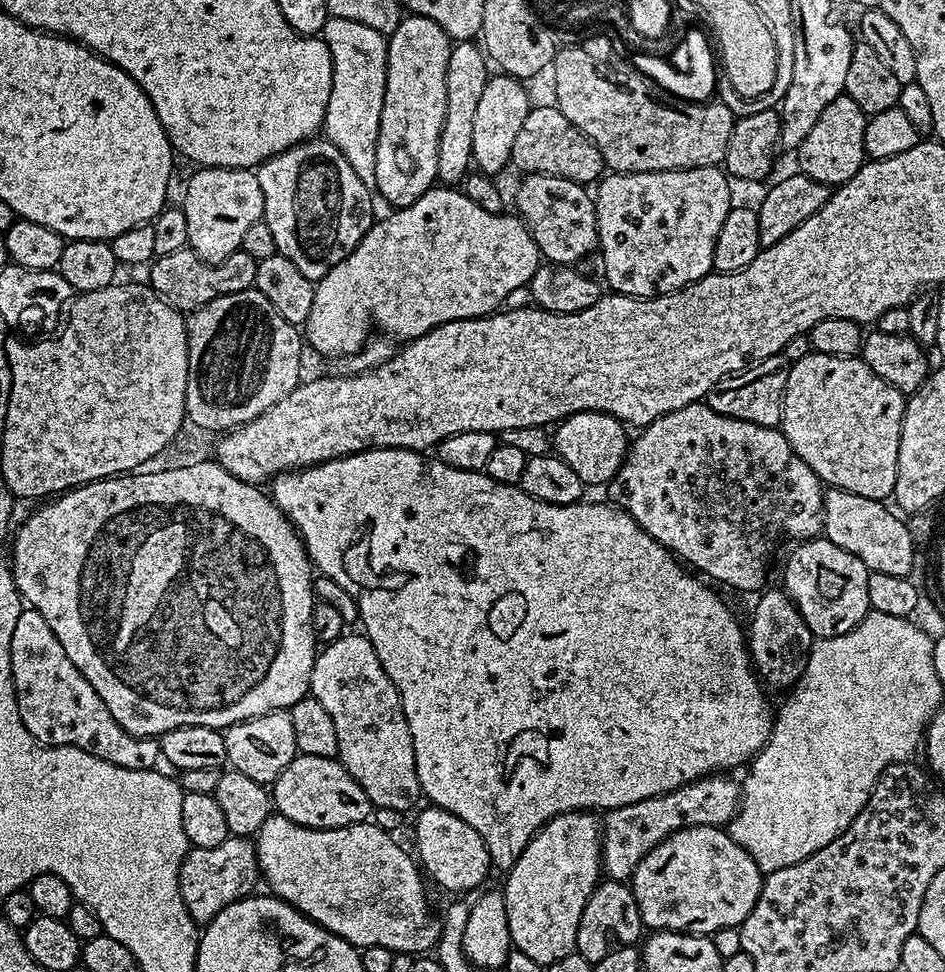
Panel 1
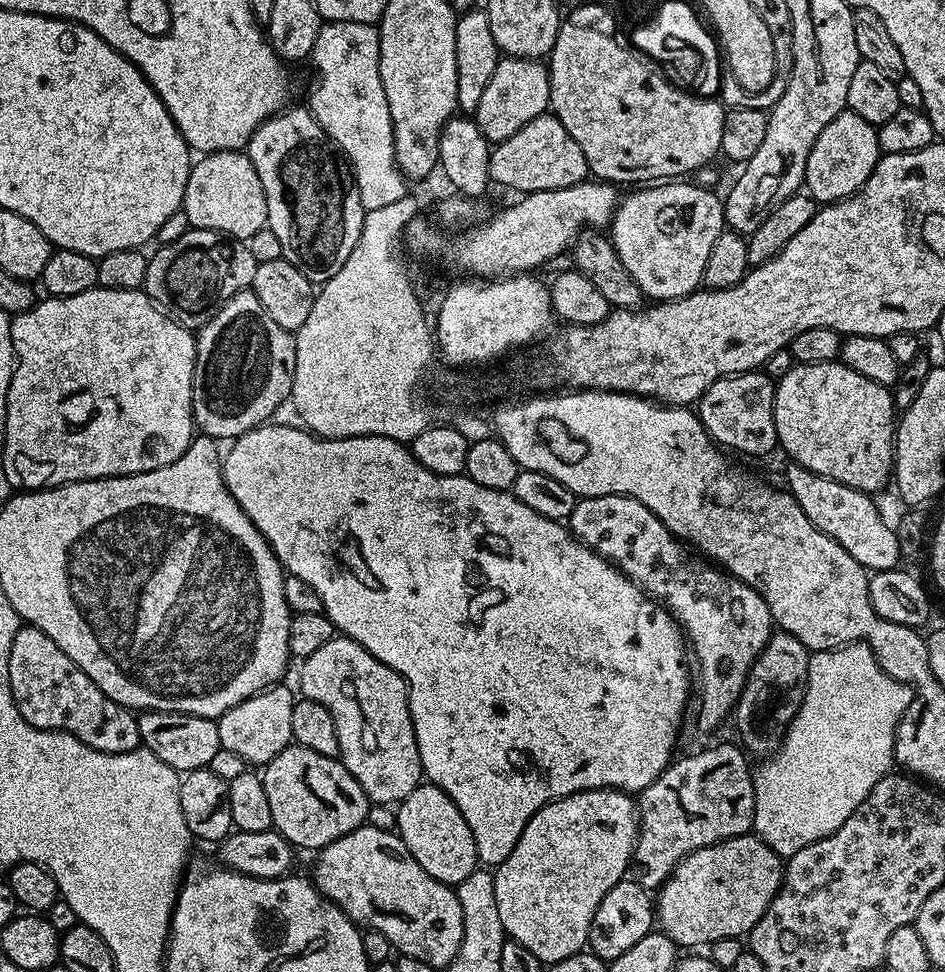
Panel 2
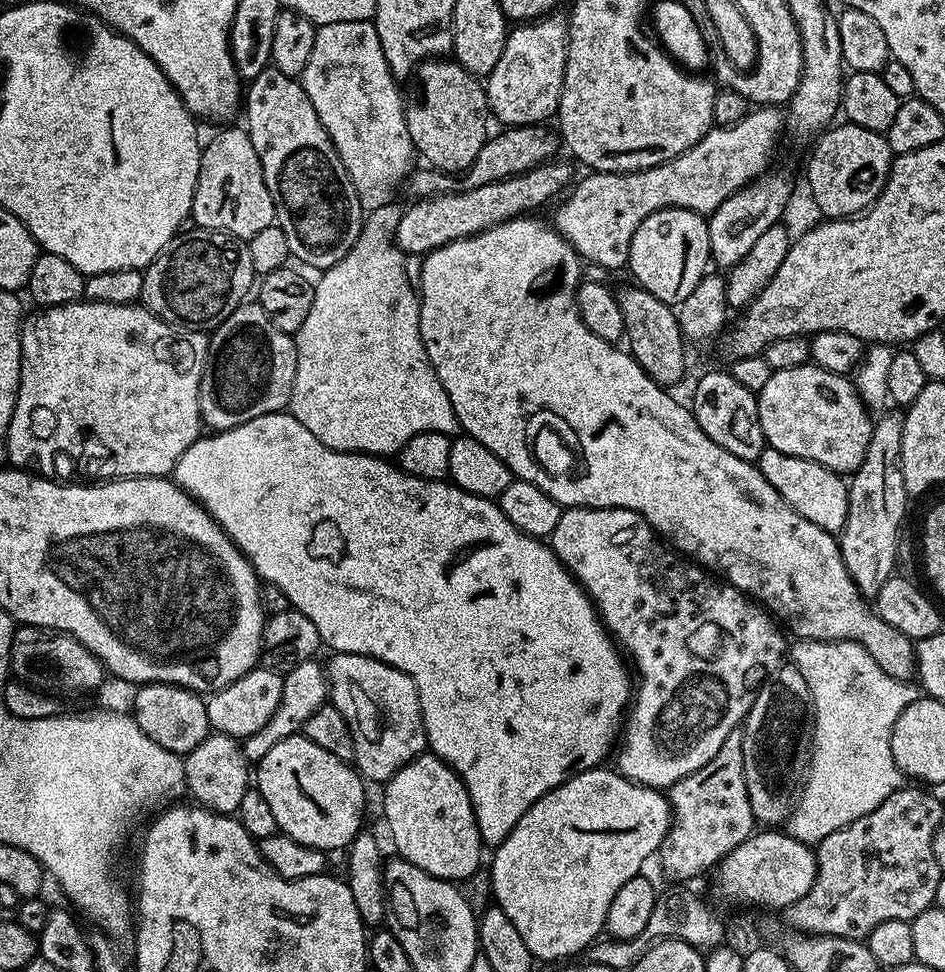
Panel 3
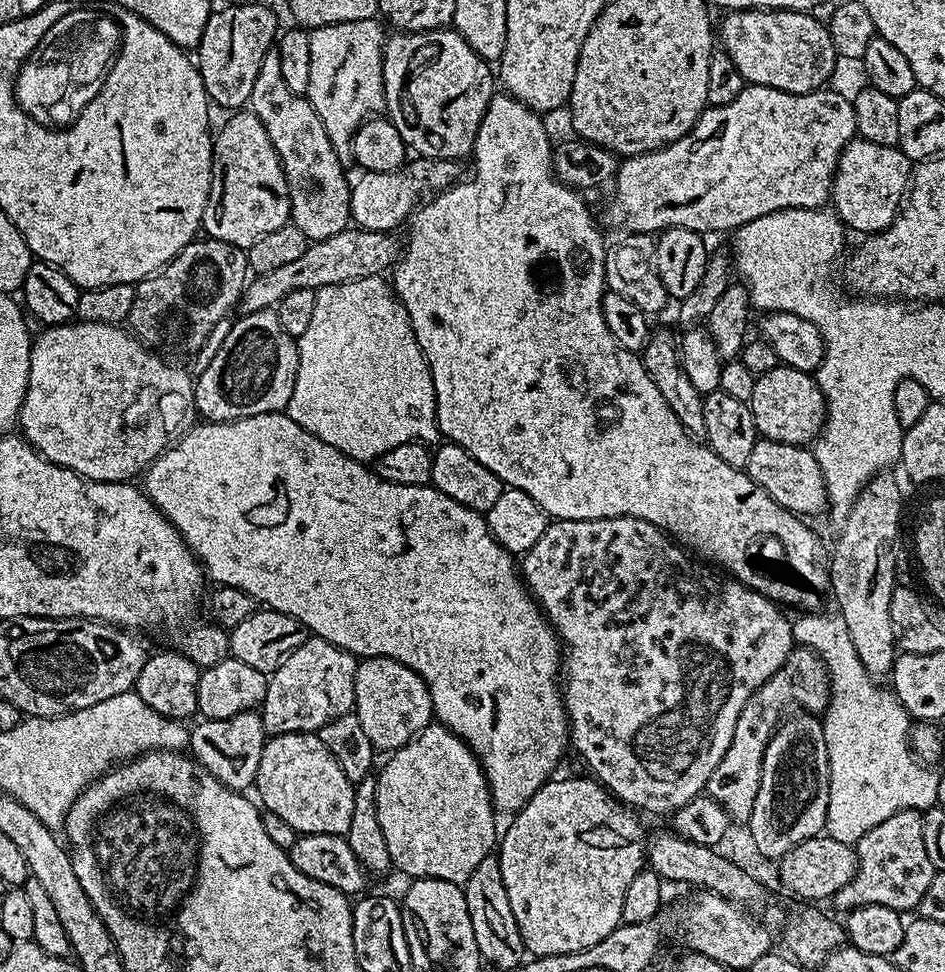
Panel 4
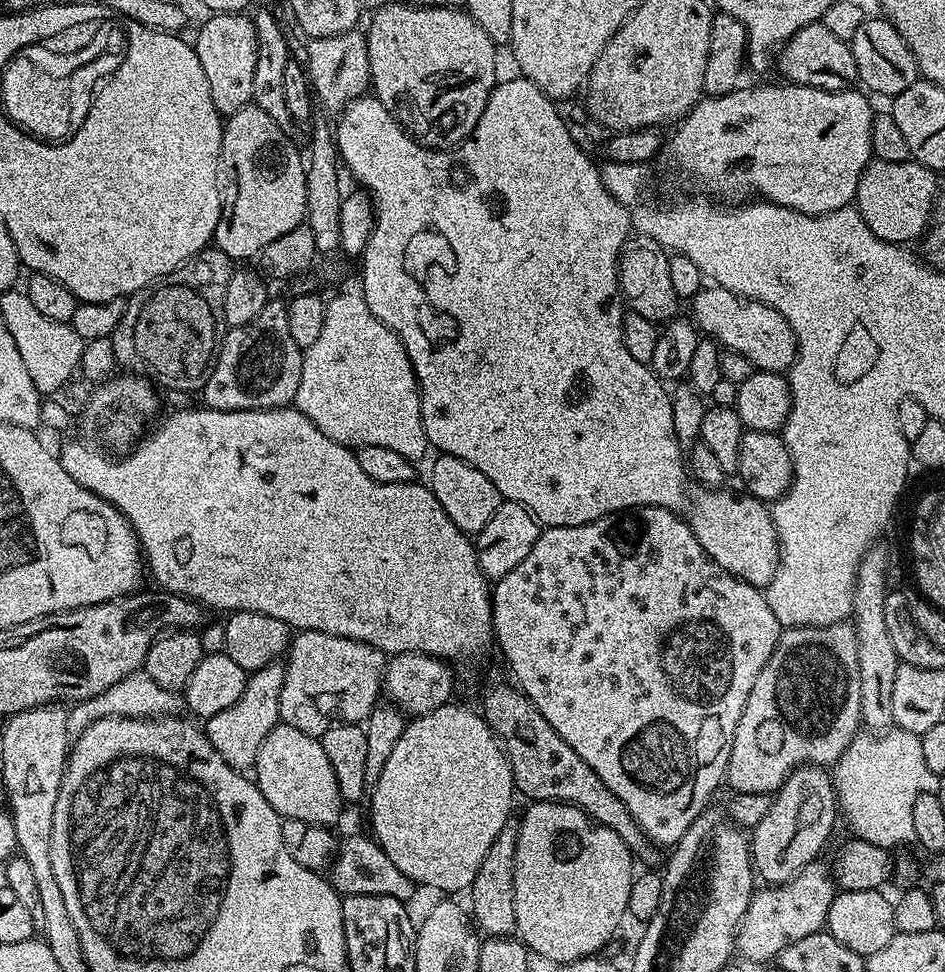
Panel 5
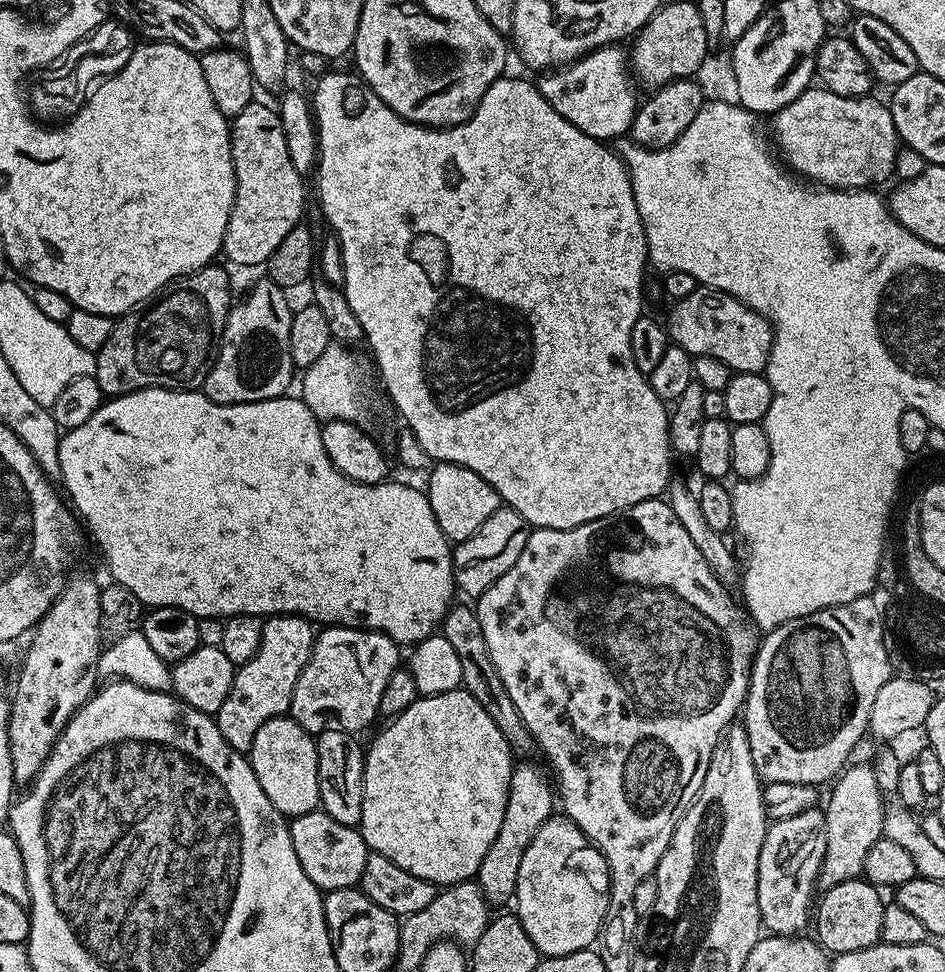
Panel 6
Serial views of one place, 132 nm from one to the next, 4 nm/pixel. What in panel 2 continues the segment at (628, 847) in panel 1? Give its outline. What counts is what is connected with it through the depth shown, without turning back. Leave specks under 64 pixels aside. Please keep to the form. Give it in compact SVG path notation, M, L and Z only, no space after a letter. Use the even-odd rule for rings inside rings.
M716 744L693 756L673 759L660 777L638 793L638 839L634 860L637 865L640 863L642 871L648 872L646 884L649 889L659 889L681 858L694 850L702 850L735 836L747 836L753 831L756 819L756 791L752 785L754 772L751 767L748 769L749 757L733 744Z

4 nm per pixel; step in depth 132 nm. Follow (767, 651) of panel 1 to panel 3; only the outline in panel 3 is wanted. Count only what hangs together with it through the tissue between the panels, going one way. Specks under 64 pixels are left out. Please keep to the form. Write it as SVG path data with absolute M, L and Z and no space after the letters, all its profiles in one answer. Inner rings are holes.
M785 663L760 687L742 721L744 777L753 821L780 826L792 813L797 788L803 785L810 763L813 719L812 695L806 678L792 663Z

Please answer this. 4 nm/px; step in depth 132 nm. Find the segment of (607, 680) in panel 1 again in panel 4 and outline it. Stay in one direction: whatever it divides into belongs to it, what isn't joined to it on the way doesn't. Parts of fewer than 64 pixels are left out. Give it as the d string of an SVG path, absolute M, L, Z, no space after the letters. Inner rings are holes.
M284 412L227 422L197 423L146 469L143 480L142 488L148 499L180 531L180 537L200 561L209 581L216 580L212 582L226 588L241 588L265 609L298 618L311 635L320 636L357 658L394 658L417 672L428 687L435 719L466 741L484 767L493 808L501 813L515 814L534 798L542 785L553 779L555 772L552 771L559 766L564 751L570 748L568 711L564 709L562 684L558 679L562 672L560 637L544 617L540 605L532 599L518 571L517 561L516 564L512 561L515 560L513 553L507 552L492 537L488 521L481 513L462 506L462 502L454 502L454 498L446 498L446 494L426 484L402 486L381 480L367 463L342 454L334 446L322 442L322 438L302 430L302 426Z

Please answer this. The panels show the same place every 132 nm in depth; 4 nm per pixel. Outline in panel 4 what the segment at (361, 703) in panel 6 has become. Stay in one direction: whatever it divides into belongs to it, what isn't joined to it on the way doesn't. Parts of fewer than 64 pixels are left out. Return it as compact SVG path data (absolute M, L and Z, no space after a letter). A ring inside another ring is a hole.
M309 635L298 650L294 650L278 666L278 670L268 676L266 698L258 711L262 726L269 737L291 732L319 733L326 722L353 711L354 674L357 657L352 653L326 642L320 636Z

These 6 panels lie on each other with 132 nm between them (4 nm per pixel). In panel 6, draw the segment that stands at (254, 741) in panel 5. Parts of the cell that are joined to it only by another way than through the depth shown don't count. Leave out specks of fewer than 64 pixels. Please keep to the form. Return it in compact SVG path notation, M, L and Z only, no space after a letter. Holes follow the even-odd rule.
M269 616L264 620L258 650L250 662L237 667L230 694L214 714L218 730L222 730L222 738L226 738L234 750L251 753L258 726L270 718L285 715L291 709L298 674L302 674L315 641L313 621L305 616Z

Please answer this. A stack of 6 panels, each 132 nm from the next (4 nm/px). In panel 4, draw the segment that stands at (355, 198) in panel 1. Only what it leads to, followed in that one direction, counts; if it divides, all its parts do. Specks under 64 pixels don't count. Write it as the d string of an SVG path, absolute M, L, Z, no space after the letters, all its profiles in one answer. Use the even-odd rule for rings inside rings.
M275 50L262 58L258 79L254 81L250 111L266 126L266 134L270 134L270 142L274 142L274 150L282 162L292 207L291 223L296 224L310 242L343 232L352 219L350 180L344 177L345 165L335 153L326 128L307 95L294 94L294 90L286 86Z

